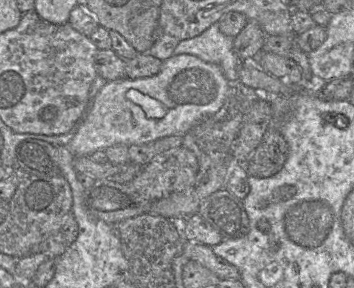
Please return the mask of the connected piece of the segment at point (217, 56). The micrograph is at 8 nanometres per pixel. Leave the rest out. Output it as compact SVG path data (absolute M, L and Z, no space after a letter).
M217 22L200 35L179 41L173 56L189 54L205 62L216 64L230 84L237 84L239 67L243 60L234 51L234 38L223 34Z

